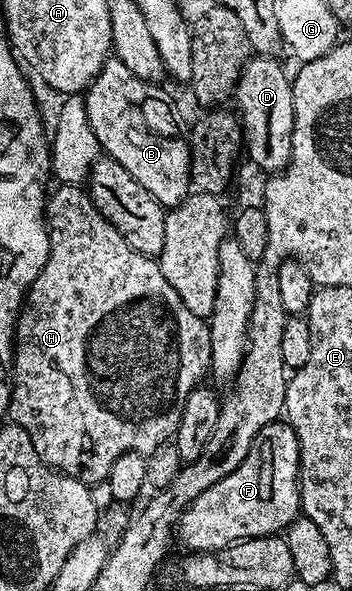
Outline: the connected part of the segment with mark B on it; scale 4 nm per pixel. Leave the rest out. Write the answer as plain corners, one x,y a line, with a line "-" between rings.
112,56
104,63
83,97
90,128
97,137
101,151
122,164
122,168
126,168
126,172
130,172
130,176
134,176
134,180
138,180
138,184
142,184
142,188
146,188
146,192
150,192
150,196
154,196
154,200
158,200
161,206
171,208
184,201
190,193
190,148
185,127
184,130
180,127
180,122
172,111
172,98
162,87
163,85
147,82
132,74
130,68
122,64
122,60

